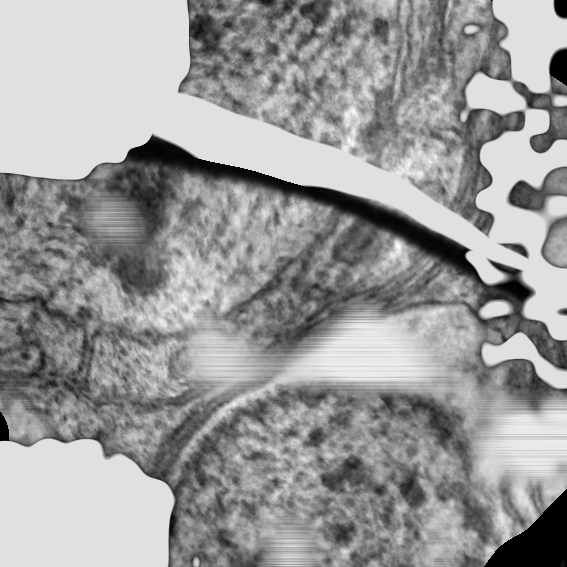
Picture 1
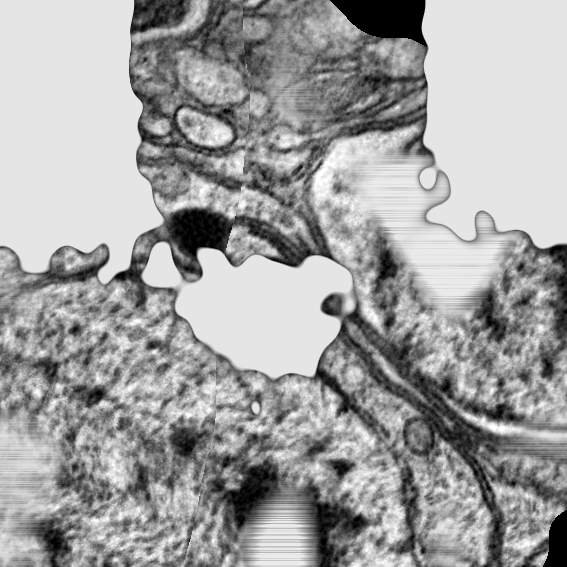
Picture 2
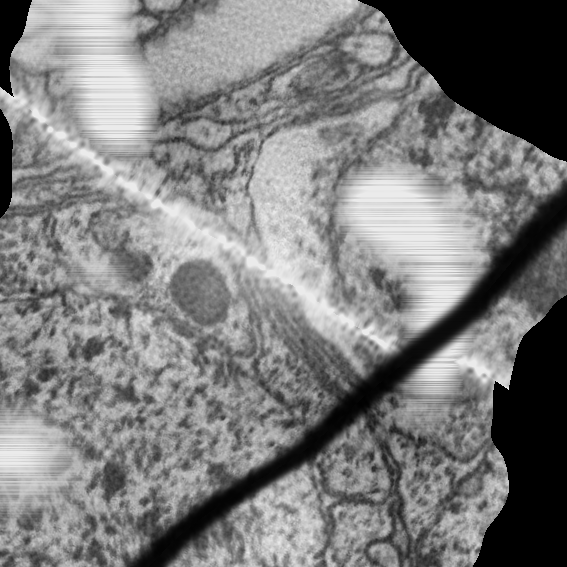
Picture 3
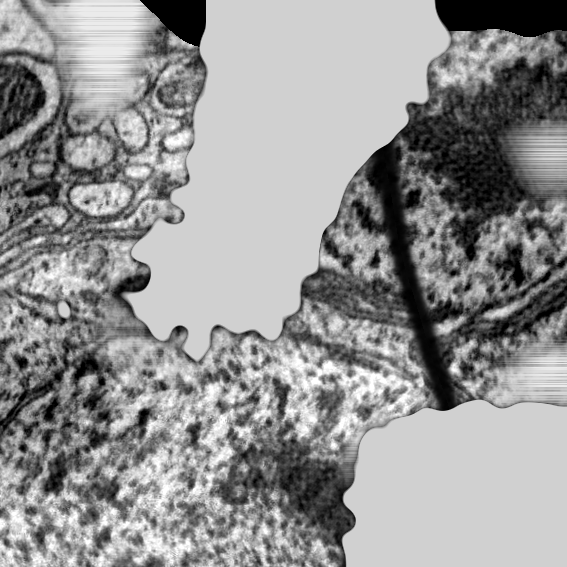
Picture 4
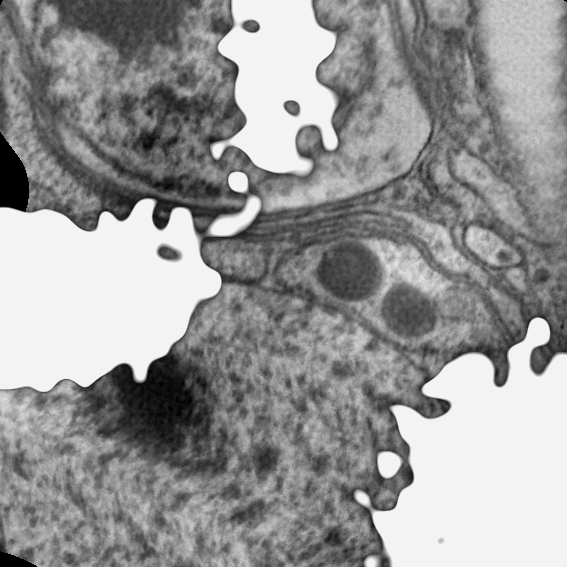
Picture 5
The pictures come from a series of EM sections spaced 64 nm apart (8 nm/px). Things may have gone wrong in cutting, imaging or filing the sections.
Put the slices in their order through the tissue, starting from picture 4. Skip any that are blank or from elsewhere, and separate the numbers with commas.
4, 2, 5, 3, 1

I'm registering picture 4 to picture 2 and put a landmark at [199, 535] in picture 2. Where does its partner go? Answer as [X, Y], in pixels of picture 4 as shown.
[264, 534]

